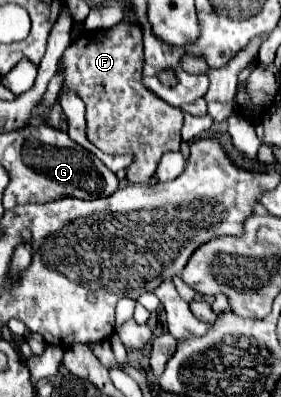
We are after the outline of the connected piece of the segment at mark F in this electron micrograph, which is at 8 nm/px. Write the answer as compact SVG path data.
M125 20L107 30L83 32L59 60L59 72L65 78L63 92L77 92L87 108L89 140L107 154L133 158L127 168L129 182L149 182L161 156L181 148L183 110L169 106L141 86L143 62L143 34L141 26L133 20Z

